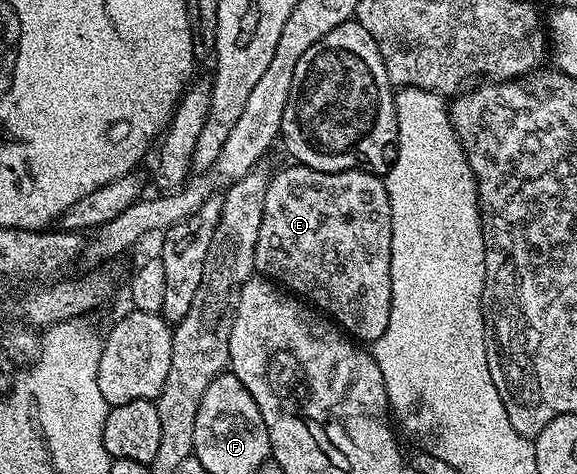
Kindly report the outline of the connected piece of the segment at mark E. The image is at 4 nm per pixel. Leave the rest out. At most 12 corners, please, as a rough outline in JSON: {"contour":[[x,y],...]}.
{"contour":[[290,163],[254,268],[355,342],[388,331],[386,182]]}

